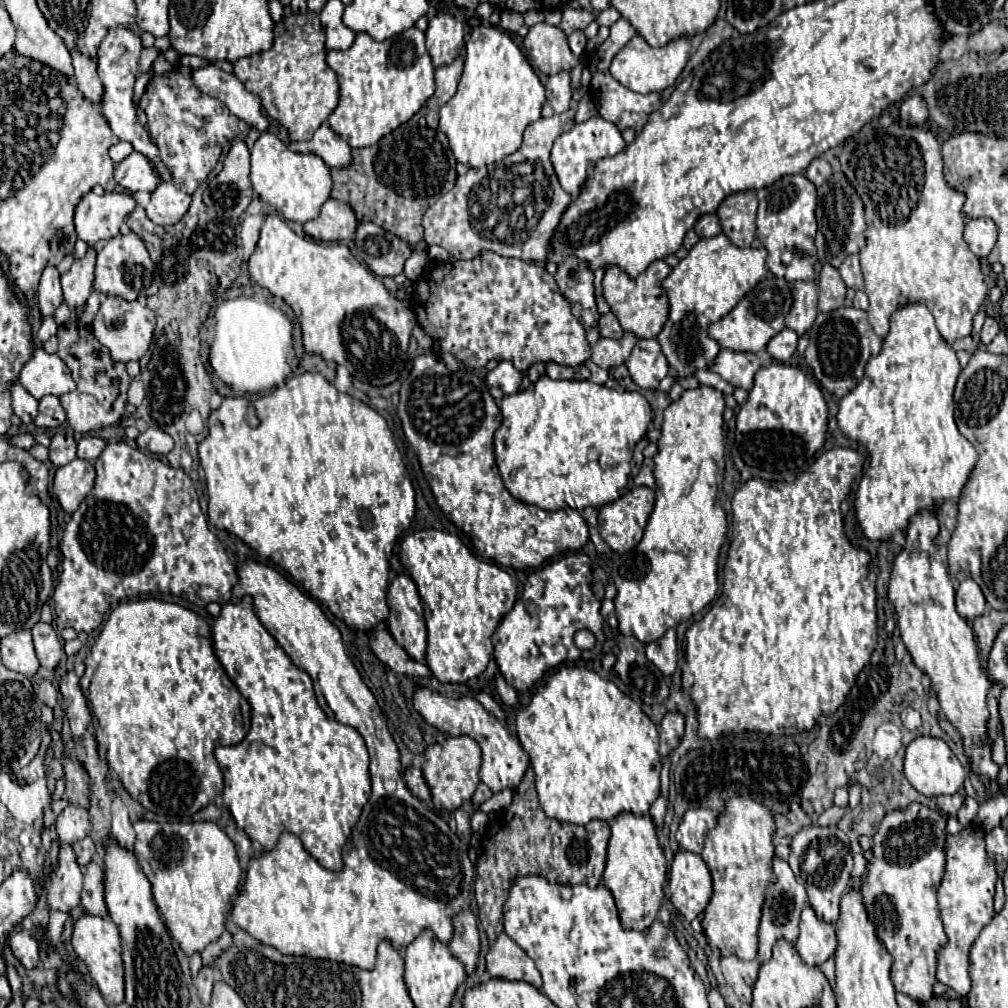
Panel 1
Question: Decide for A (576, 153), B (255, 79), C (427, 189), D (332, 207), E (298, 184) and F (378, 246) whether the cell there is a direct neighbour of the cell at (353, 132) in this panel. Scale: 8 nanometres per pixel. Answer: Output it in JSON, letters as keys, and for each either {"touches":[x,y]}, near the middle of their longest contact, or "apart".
{"A":"apart","B":{"touches":[336,80]},"C":{"touches":[407,120]},"D":"apart","E":"apart","F":"apart"}

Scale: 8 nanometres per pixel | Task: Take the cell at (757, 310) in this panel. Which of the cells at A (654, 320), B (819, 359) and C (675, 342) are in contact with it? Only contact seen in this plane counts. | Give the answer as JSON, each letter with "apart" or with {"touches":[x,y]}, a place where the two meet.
{"A":"apart","B":"apart","C":{"touches":[729,312]}}

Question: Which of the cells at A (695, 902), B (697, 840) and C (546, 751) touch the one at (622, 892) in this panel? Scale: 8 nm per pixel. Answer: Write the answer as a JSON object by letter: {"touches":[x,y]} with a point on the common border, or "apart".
{"A":{"touches":[667,882]},"B":"apart","C":{"touches":[628,812]}}

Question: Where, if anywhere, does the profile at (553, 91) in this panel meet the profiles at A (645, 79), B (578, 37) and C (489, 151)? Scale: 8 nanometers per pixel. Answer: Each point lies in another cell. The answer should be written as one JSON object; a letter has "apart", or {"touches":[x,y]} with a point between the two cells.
{"A":"apart","B":"apart","C":{"touches":[544,101]}}

